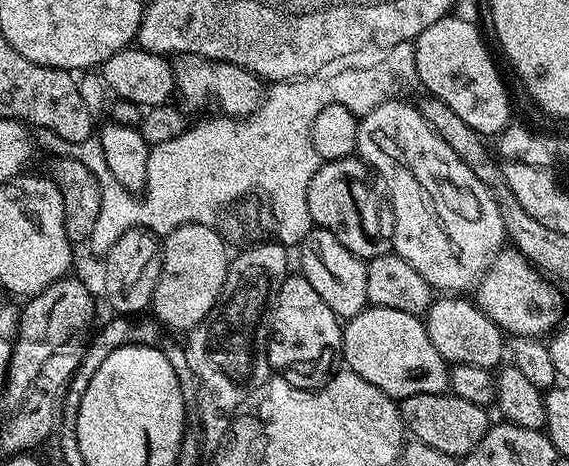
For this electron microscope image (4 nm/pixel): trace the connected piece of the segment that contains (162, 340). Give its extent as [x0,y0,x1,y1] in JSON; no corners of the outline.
[60,314,198,426]

